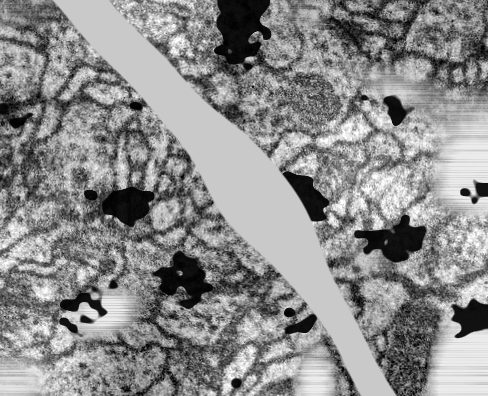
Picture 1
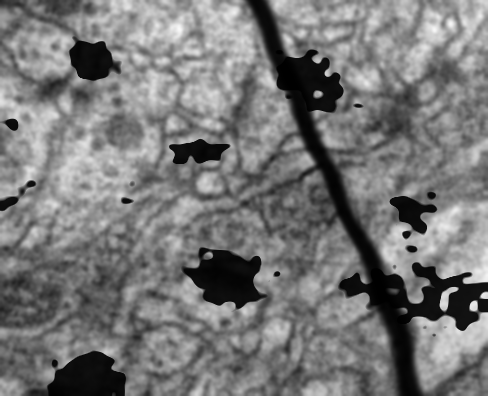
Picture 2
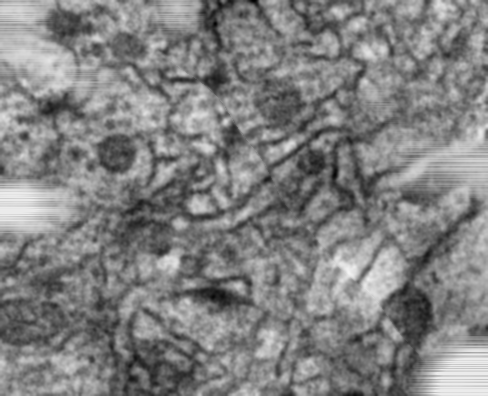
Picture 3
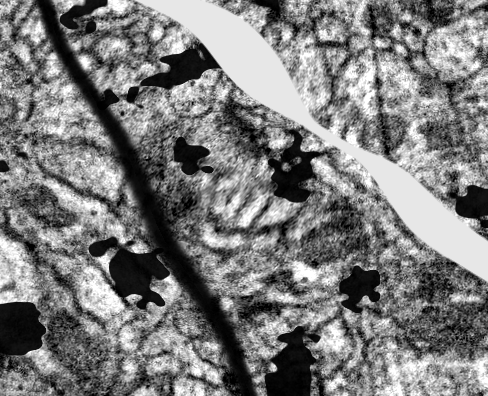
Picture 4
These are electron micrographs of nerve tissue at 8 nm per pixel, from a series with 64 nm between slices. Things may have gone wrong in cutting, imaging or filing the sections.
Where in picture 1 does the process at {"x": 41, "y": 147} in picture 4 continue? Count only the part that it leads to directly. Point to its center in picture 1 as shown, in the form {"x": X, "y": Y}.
{"x": 397, "y": 186}

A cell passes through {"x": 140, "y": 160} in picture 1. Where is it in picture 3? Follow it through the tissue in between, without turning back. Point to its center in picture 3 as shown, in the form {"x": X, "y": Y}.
{"x": 167, "y": 145}

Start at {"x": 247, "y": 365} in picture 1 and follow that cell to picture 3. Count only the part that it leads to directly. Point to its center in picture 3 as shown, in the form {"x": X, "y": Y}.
{"x": 269, "y": 344}

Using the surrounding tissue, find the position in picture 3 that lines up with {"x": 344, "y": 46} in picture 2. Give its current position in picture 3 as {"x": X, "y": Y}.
{"x": 354, "y": 23}

